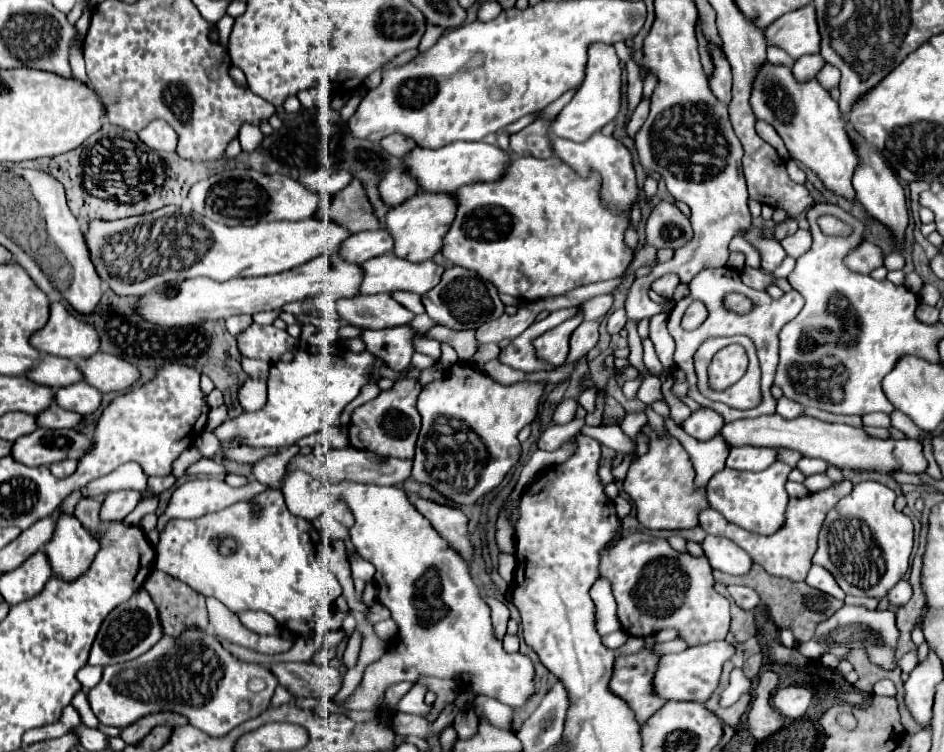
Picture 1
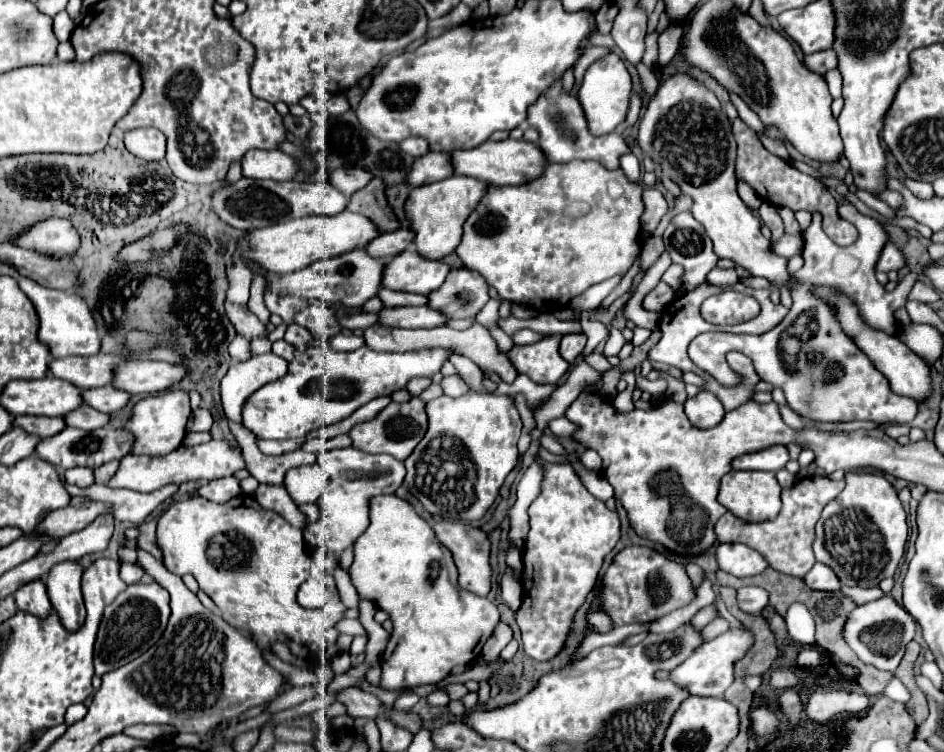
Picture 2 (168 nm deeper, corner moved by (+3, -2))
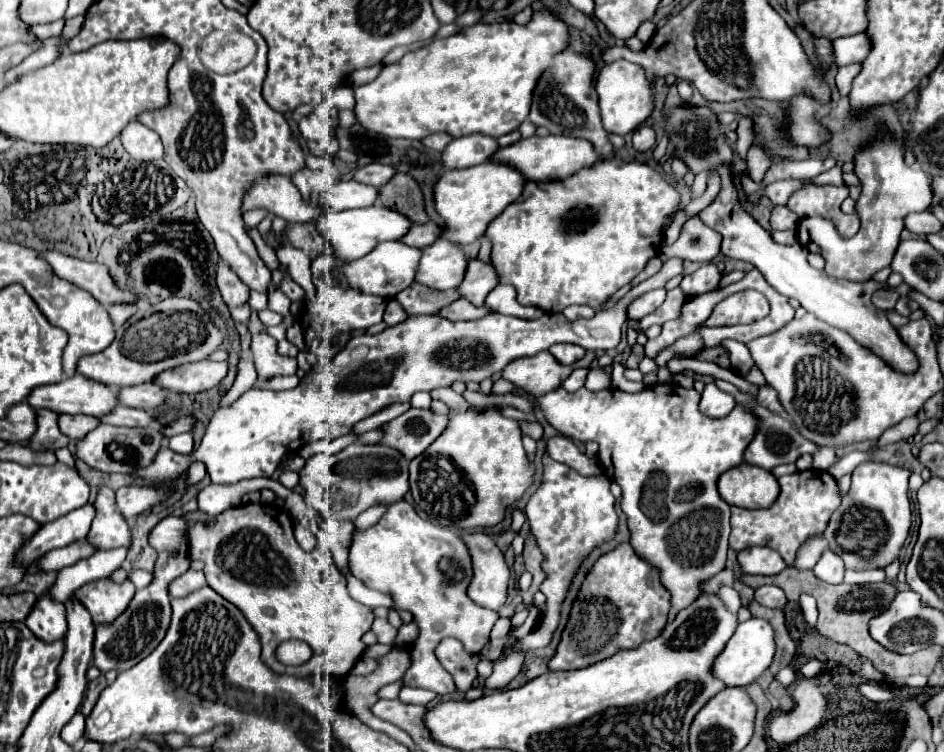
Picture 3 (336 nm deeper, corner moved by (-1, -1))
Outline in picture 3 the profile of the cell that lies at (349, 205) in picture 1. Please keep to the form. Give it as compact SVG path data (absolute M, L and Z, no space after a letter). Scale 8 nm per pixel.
M394 174L388 184L380 188L380 204L404 214L414 224L424 224L428 220L422 206L422 192L418 182L408 174Z

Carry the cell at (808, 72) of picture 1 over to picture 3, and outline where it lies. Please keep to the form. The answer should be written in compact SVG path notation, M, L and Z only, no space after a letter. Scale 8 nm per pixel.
M854 34L846 38L838 38L832 42L834 50L834 66L848 66L852 62L862 62L870 52L870 40L864 34Z

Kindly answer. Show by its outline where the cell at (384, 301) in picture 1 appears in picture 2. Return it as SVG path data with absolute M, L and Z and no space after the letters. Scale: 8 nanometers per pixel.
M384 307L384 311L380 311L378 315L380 315L380 323L384 325L392 325L392 327L400 325L406 329L442 327L448 321L448 317L442 311L436 311L432 307L394 307L394 309Z

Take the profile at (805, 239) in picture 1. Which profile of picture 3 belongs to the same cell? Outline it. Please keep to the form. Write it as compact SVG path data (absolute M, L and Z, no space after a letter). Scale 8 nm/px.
M777 205L770 217L770 225L774 231L796 229L799 221L798 215L789 210L785 205Z

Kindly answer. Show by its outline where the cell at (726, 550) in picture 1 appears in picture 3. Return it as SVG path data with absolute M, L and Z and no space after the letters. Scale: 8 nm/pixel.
M752 546L752 548L740 550L738 564L744 574L762 574L762 576L772 576L772 574L778 574L782 568L786 568L780 554L764 546L762 548Z

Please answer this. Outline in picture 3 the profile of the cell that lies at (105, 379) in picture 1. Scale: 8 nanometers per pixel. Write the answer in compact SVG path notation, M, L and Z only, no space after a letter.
M200 360L184 366L176 366L172 370L164 370L164 374L156 376L156 384L170 392L202 392L212 386L216 386L228 372L226 362L212 362L212 360Z

